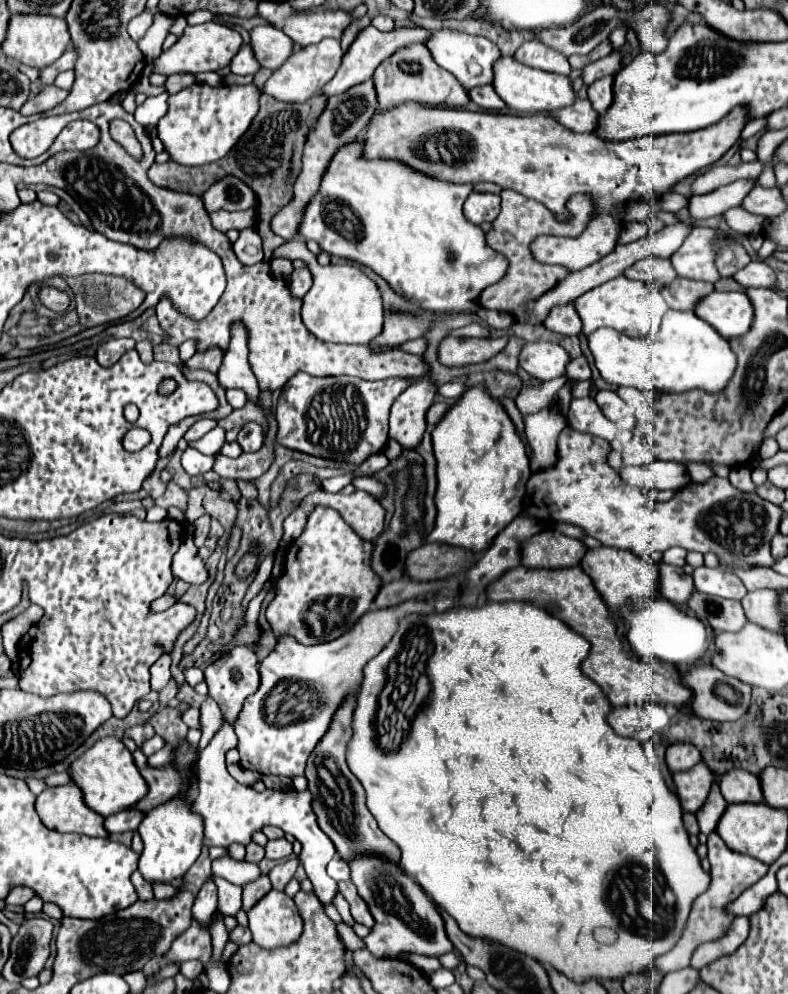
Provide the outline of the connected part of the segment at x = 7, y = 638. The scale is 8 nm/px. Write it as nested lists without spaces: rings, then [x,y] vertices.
[[[31,605],[25,613],[17,615],[15,619],[7,621],[3,627],[1,627],[1,637],[3,637],[3,649],[5,649],[5,655],[17,663],[17,643],[21,641],[21,637],[29,631],[31,625],[35,625],[39,621],[39,617],[43,615],[43,609],[37,607],[37,605]]]

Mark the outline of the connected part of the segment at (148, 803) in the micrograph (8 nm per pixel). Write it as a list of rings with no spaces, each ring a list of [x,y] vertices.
[[[145,767],[139,771],[143,781],[147,783],[147,797],[143,797],[143,801],[137,801],[135,807],[141,813],[151,811],[155,805],[161,805],[163,801],[169,801],[171,797],[175,797],[179,793],[179,785],[181,785],[181,777],[179,773],[175,773],[175,769],[169,767],[161,767],[161,769],[151,769]]]

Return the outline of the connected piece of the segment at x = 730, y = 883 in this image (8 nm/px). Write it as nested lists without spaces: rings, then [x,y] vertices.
[[[715,831],[709,835],[707,847],[709,847],[709,863],[711,863],[711,871],[709,871],[711,887],[709,887],[709,891],[705,891],[703,895],[697,897],[697,901],[693,905],[693,911],[691,911],[691,917],[689,917],[689,923],[687,923],[687,929],[683,931],[683,937],[679,939],[679,945],[675,945],[675,949],[671,949],[671,953],[665,953],[663,957],[655,959],[655,967],[661,969],[663,973],[679,971],[679,969],[689,967],[691,953],[701,943],[717,941],[717,939],[725,937],[733,919],[735,919],[735,915],[727,911],[727,905],[731,901],[735,901],[747,887],[757,883],[767,873],[767,865],[763,865],[761,861],[757,861],[749,855],[741,855],[737,851],[731,851]]]

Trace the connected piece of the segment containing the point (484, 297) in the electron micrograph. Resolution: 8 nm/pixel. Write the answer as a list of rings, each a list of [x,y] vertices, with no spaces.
[[[503,189],[501,191],[501,213],[499,217],[491,223],[491,229],[487,231],[487,245],[501,253],[509,267],[503,275],[501,281],[489,285],[483,289],[479,295],[479,305],[485,309],[495,309],[495,311],[505,311],[505,313],[523,313],[523,305],[535,297],[541,297],[547,293],[547,289],[553,289],[563,277],[567,277],[567,271],[563,267],[553,267],[553,265],[539,265],[529,251],[529,243],[539,237],[539,235],[567,235],[567,237],[577,237],[581,235],[581,217],[593,217],[595,215],[595,205],[591,201],[591,195],[577,193],[567,201],[567,209],[573,213],[573,219],[569,223],[559,223],[555,221],[553,213],[543,207],[539,201],[527,199],[517,191]]]

